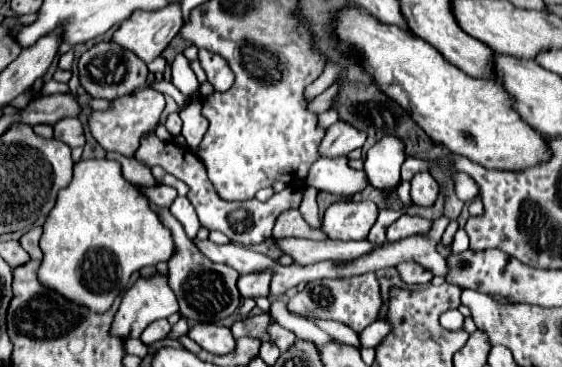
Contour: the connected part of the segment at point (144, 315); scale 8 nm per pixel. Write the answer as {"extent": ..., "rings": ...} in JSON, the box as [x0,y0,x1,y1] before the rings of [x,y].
{"extent":[110,274,178,340],"rings":[[[154,274],[150,278],[138,278],[138,282],[124,294],[120,308],[114,316],[110,334],[118,336],[122,340],[140,338],[140,334],[144,332],[144,328],[148,324],[152,324],[154,320],[160,320],[160,318],[168,318],[174,312],[178,312],[178,302],[176,302],[176,296],[174,296],[170,284],[168,284],[168,276]]]}

